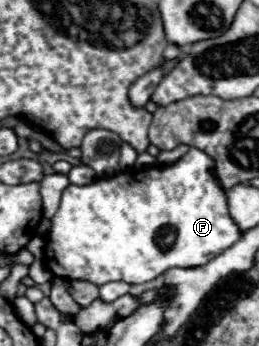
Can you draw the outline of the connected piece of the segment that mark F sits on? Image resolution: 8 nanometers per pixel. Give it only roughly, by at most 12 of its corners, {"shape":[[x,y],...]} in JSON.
{"shape":[[213,158],[69,184],[59,278],[143,284],[241,238]]}

